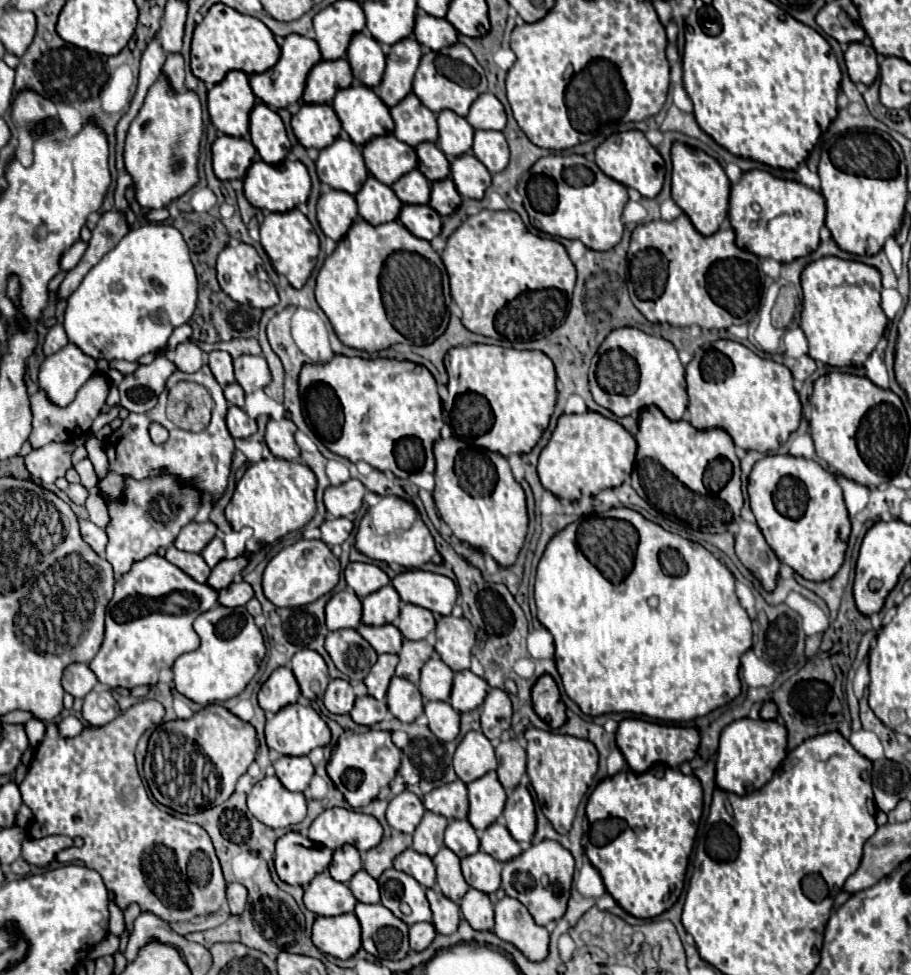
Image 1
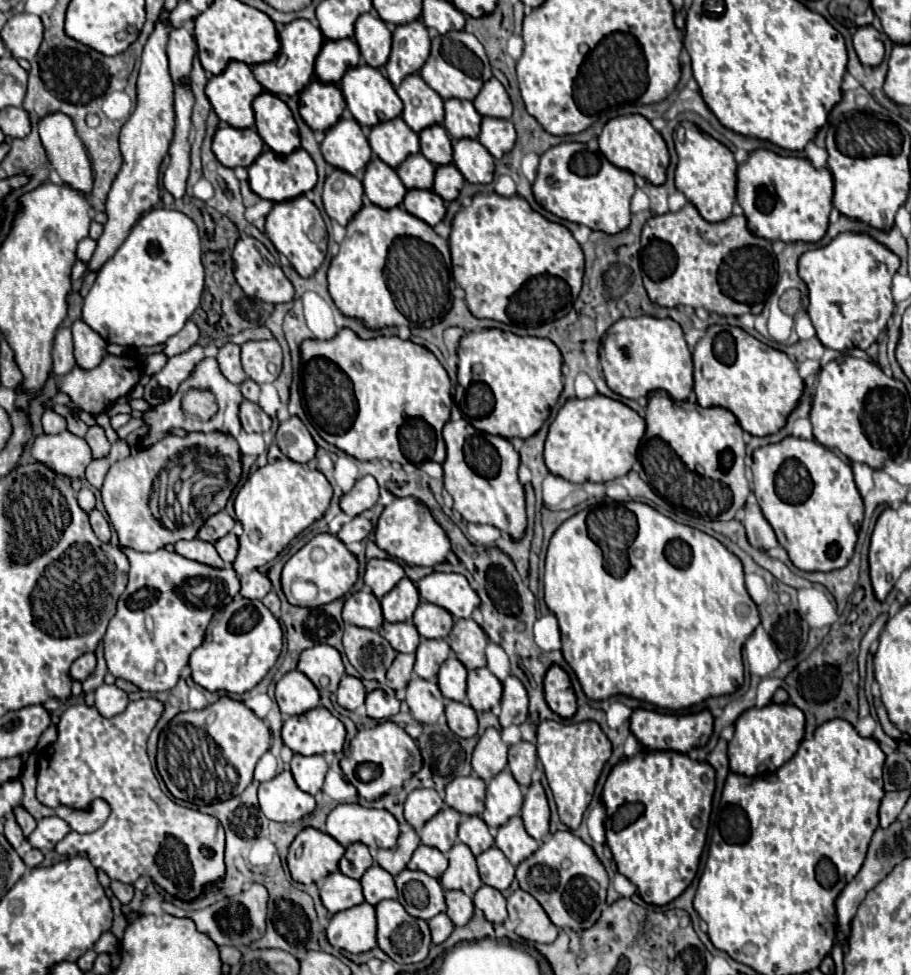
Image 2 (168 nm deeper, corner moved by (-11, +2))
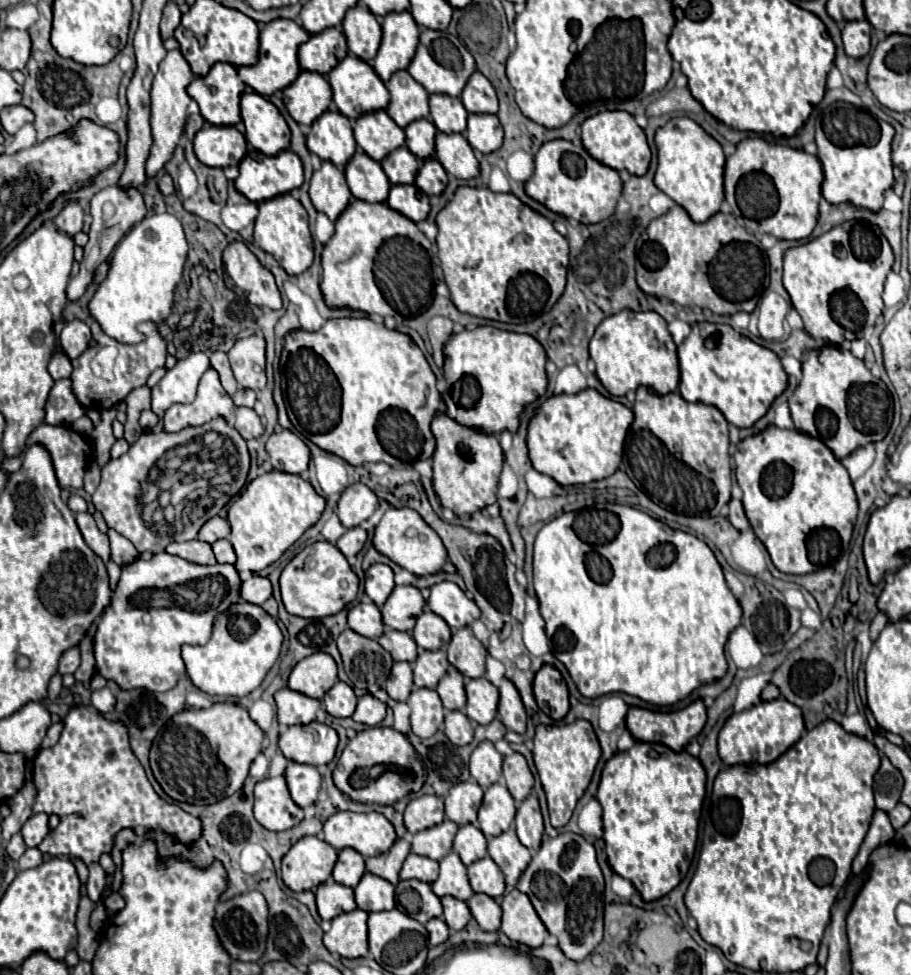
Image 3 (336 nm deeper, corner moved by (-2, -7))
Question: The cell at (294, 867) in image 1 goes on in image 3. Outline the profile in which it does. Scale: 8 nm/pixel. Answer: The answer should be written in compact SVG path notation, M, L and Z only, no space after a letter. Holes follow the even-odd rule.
M316 836L300 838L282 858L282 880L292 892L312 890L332 874L338 852Z

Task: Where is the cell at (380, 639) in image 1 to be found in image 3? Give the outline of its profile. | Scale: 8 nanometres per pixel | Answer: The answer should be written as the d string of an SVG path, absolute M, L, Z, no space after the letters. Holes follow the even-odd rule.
M386 628L384 634L378 638L378 644L386 652L390 652L396 662L400 662L400 660L414 662L416 660L416 642L412 640L412 636L408 632L398 632L398 630Z

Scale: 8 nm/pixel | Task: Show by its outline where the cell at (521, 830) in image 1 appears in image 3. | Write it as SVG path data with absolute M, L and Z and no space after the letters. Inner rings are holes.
M530 792L528 798L518 806L518 812L516 812L516 832L518 832L520 842L528 850L534 852L534 850L540 848L540 838L542 838L542 832L544 832L544 824L542 824L538 798L534 792Z

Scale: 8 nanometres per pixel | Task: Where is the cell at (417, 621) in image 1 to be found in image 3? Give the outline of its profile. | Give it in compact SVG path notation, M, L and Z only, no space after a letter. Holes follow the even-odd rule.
M424 608L424 612L416 618L416 624L412 628L412 638L420 648L440 650L450 640L450 628L448 624L444 624L444 620L440 620L440 616Z

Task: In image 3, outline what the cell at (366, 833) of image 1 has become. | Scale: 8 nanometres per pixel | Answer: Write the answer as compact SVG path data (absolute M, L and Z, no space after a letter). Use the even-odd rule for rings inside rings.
M336 812L324 822L324 840L336 848L354 848L362 856L378 856L396 840L394 826L378 812Z

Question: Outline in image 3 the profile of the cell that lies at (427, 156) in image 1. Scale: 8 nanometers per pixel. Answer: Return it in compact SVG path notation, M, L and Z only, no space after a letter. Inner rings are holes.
M416 120L416 122L408 124L408 128L404 132L406 132L406 146L416 158L420 158L420 160L434 158L436 126L430 120Z

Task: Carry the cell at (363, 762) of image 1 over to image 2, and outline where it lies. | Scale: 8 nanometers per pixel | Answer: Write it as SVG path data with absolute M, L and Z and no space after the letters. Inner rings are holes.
M381 721L373 729L363 729L351 739L349 753L341 761L341 769L345 777L357 787L363 799L375 801L387 791L401 787L421 769L419 753L421 751L417 747L417 741L411 739L405 729L401 729L393 721Z

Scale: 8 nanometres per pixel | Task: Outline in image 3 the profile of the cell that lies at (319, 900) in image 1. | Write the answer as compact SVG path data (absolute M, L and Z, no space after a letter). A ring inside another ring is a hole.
M324 882L316 890L316 904L322 920L332 920L338 914L356 910L354 890L336 882Z

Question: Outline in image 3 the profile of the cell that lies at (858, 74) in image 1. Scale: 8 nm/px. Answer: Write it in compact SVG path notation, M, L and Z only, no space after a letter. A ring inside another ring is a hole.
M854 20L852 24L846 24L842 30L842 40L846 54L850 58L864 58L870 52L870 32L872 26L868 20Z

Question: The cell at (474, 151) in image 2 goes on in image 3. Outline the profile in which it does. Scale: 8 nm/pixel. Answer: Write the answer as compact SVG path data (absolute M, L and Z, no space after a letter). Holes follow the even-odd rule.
M438 132L436 158L444 166L444 170L454 178L470 180L480 174L480 166L474 156L474 150L464 136L444 136L442 132Z

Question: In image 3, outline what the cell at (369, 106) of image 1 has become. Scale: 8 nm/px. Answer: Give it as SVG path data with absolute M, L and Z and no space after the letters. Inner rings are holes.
M346 56L336 68L332 68L332 72L328 74L328 84L332 88L332 94L334 94L332 100L338 108L338 112L350 120L358 120L360 116L364 116L368 112L386 110L390 104L390 94L386 90L384 82L376 76L374 68L362 60L356 60L354 56Z

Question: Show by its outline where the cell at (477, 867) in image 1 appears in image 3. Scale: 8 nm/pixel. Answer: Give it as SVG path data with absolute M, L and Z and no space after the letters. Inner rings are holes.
M490 856L472 862L468 866L468 878L474 892L484 892L492 898L504 894L504 874Z

